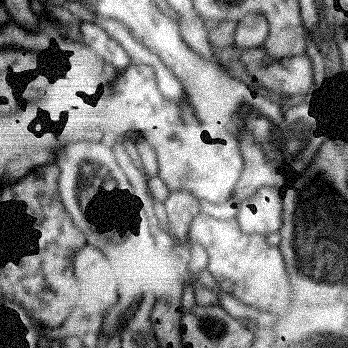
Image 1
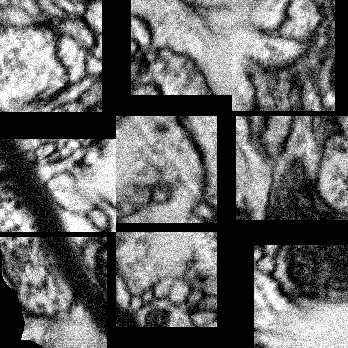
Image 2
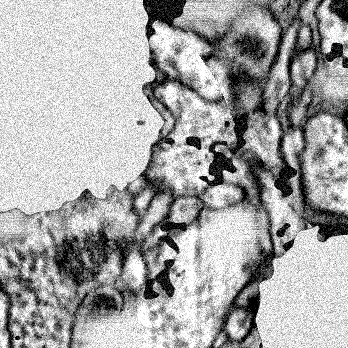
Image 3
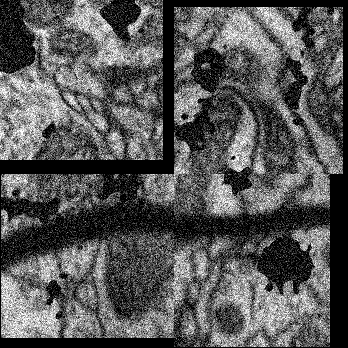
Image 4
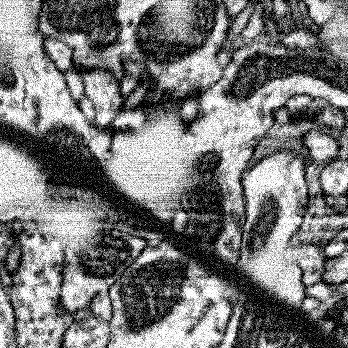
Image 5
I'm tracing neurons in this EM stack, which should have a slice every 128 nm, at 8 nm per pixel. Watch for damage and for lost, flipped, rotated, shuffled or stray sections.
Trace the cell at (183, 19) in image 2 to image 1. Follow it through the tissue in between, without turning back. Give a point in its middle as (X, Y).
(259, 172)

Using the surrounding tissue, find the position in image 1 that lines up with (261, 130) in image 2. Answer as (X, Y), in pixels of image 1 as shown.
(284, 128)

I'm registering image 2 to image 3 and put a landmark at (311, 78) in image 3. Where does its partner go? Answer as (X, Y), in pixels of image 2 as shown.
(309, 101)

